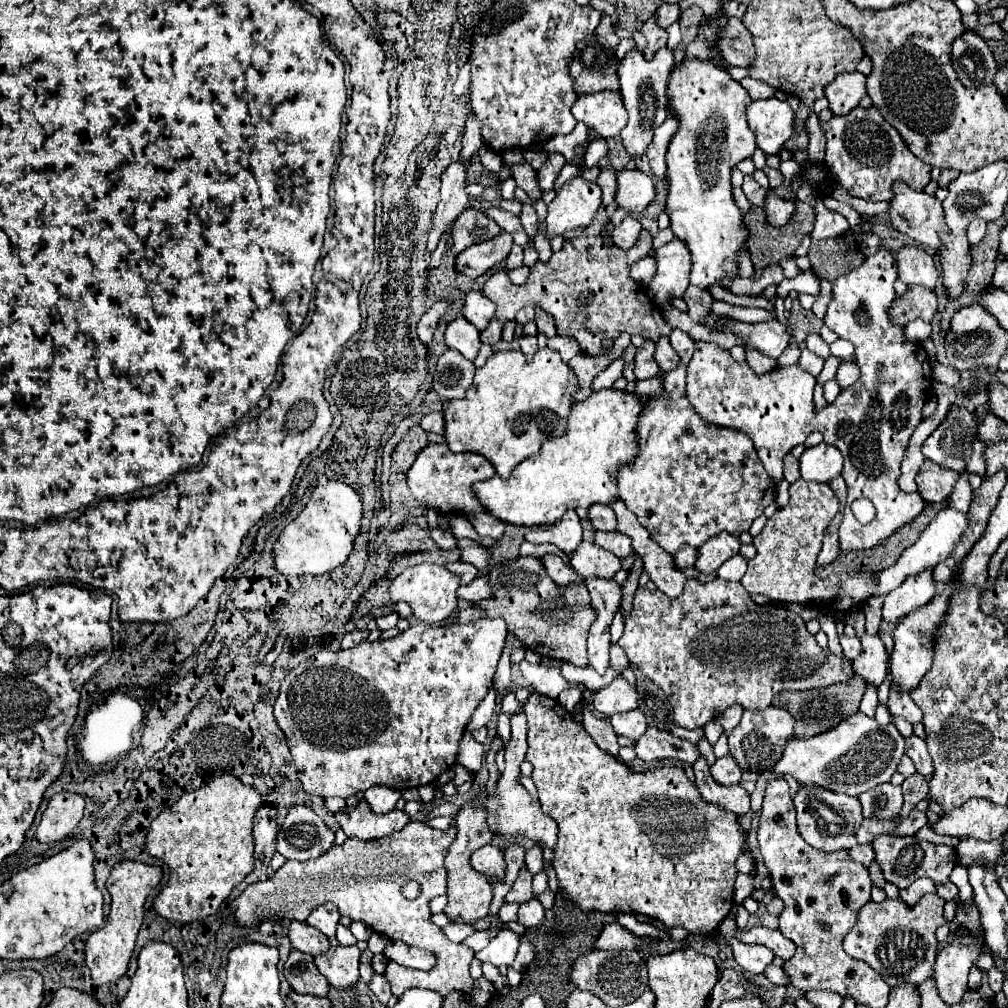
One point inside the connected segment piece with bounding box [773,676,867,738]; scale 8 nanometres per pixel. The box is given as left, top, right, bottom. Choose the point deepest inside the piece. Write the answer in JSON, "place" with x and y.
{"place":[815,710]}

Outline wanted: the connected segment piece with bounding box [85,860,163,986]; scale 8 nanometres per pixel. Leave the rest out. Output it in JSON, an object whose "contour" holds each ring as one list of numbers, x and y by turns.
{"contour":[[123,860,115,864,115,868,111,870,111,876,107,880,107,890,111,892,111,912,107,924,91,932,85,942,85,964,91,968,91,978,97,986,111,984,121,976,125,976,131,954,135,950,137,932,143,922,143,904,151,894,151,890,161,882,161,878,163,878,161,866,133,860]]}

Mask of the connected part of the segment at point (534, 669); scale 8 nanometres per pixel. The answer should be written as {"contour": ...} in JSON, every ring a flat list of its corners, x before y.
{"contour":[[521,660,519,670,531,684,531,688,539,694,559,698,559,694,565,688,579,688,585,690,585,684,575,684,563,678,561,674,561,660,549,660,549,664,531,664,527,660]]}

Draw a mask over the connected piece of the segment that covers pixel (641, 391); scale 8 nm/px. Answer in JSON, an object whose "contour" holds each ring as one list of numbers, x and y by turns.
{"contour":[[659,372,653,378,647,380,637,380,637,390,639,396,661,396,663,394,663,372]]}

